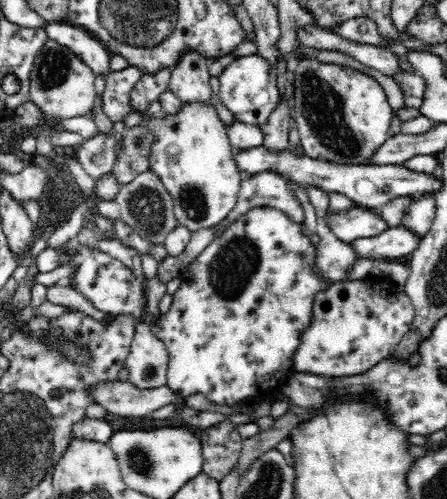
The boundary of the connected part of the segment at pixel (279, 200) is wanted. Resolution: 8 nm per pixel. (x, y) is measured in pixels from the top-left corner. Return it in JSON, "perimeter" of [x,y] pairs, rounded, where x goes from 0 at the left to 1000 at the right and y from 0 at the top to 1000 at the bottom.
{"perimeter":[[[609,343],[544,357],[528,411],[512,429],[477,457],[501,465],[508,455],[546,427],[570,415],[611,415],[631,421],[653,443],[673,451],[680,425],[669,401],[649,385],[640,359]]]}

